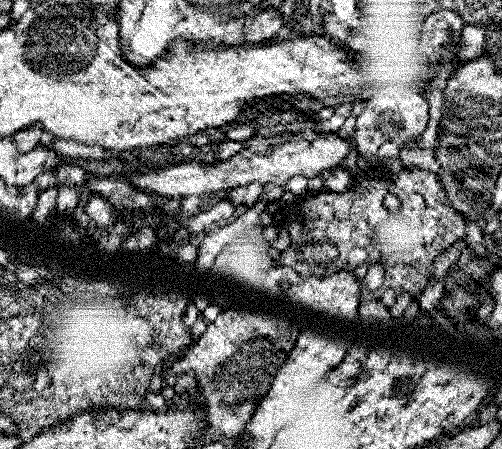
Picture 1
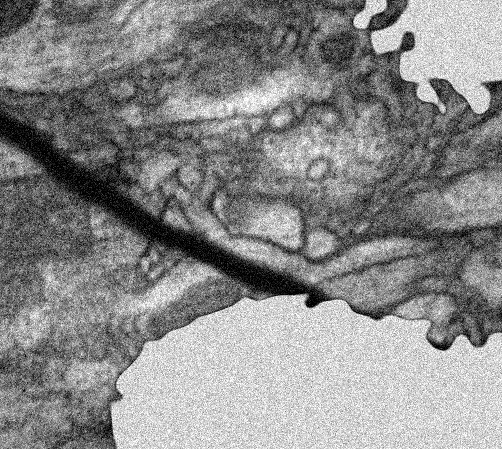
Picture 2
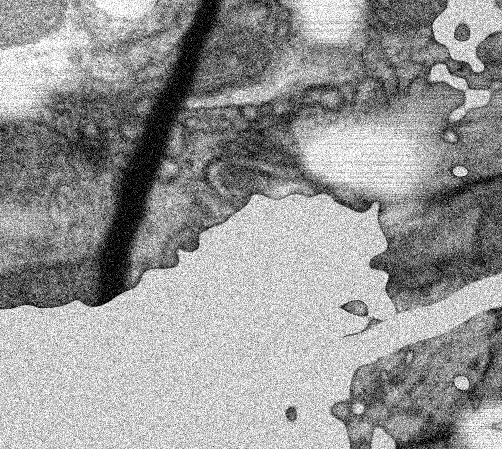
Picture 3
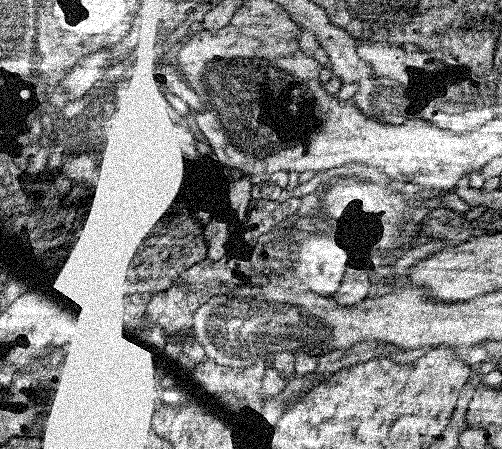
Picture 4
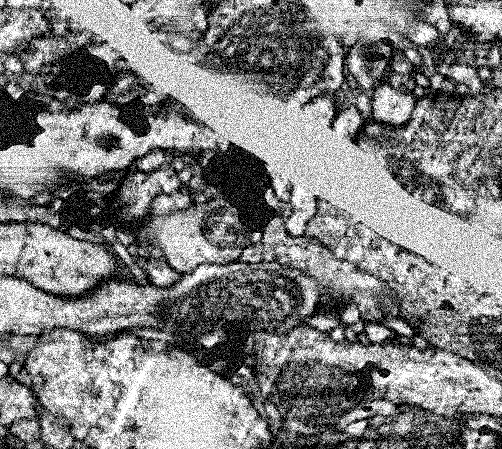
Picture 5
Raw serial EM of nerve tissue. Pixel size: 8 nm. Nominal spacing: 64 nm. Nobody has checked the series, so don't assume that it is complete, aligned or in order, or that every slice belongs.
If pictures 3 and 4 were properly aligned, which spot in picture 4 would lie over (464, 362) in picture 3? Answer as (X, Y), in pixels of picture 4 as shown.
(427, 415)

